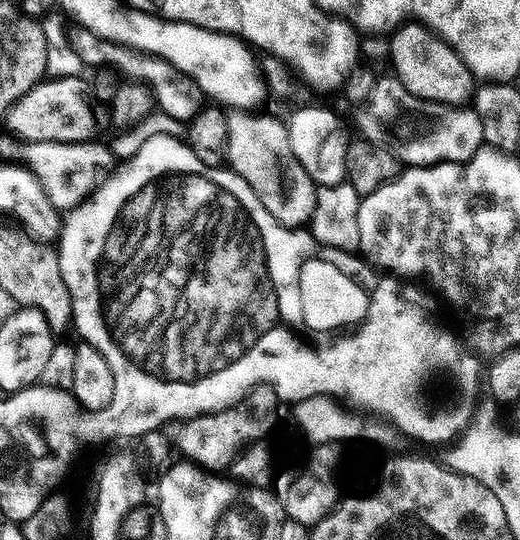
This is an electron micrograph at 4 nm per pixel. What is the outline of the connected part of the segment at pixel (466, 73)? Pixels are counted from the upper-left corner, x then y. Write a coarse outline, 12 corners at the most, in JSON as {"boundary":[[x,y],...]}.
{"boundary":[[428,26],[392,31],[391,70],[408,92],[449,106],[474,97],[467,64]]}

